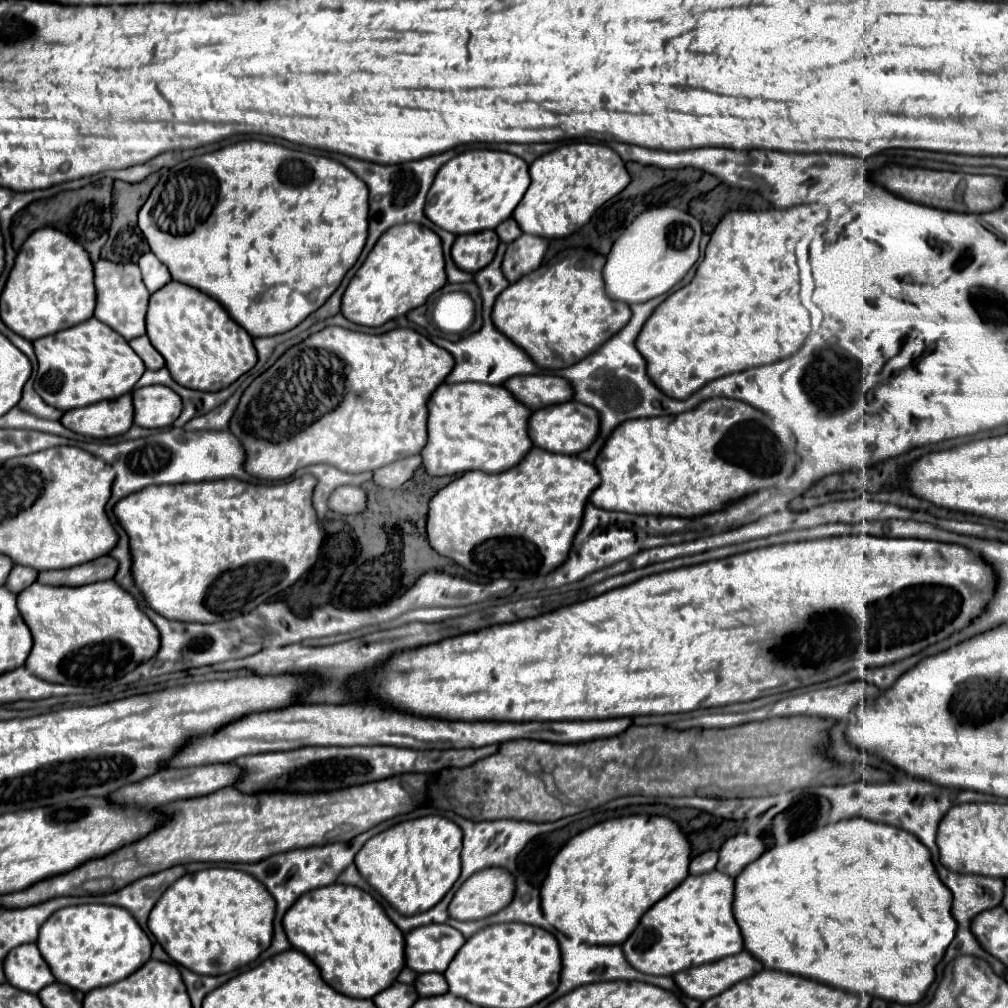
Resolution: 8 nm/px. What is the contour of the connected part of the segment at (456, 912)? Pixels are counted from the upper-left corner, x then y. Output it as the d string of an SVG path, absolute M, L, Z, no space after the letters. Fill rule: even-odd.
M487 868L483 872L477 872L475 876L467 878L463 886L455 892L451 904L449 904L449 916L455 920L481 920L487 918L499 910L503 910L515 892L513 876L503 868Z

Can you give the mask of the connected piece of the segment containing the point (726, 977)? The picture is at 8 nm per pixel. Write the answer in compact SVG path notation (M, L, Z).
M743 950L731 958L721 958L711 964L683 970L675 974L673 980L683 990L683 994L705 1002L741 982L743 978L757 974L759 970L763 970L763 964L757 958L751 958L747 950Z

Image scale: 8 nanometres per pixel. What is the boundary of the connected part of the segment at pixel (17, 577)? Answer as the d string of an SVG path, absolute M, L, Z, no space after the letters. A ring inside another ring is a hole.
M13 566L13 570L9 572L7 576L7 582L5 582L5 588L13 594L17 594L19 590L25 590L29 584L35 582L35 576L37 576L37 570L35 568L27 568L27 566Z

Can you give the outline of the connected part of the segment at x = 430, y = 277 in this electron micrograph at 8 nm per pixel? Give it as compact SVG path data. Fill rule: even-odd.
M399 224L389 228L369 252L363 266L351 278L341 300L341 314L361 326L383 326L427 302L447 282L441 238L421 224Z

